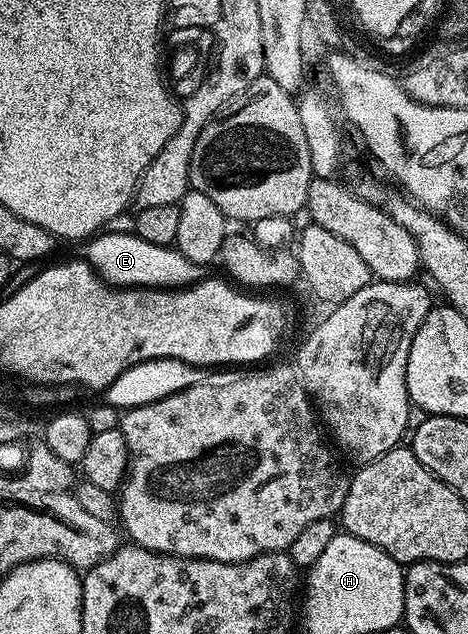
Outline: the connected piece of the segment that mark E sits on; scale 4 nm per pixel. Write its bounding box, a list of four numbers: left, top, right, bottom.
[83,230,209,290]

